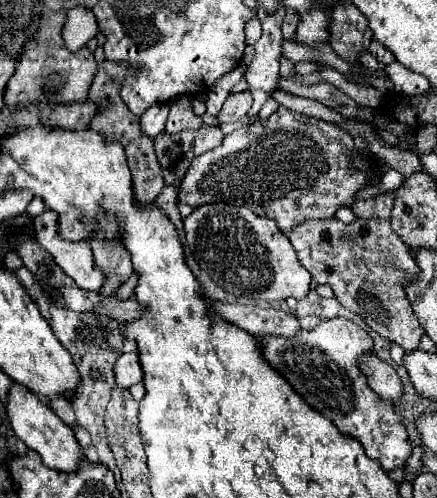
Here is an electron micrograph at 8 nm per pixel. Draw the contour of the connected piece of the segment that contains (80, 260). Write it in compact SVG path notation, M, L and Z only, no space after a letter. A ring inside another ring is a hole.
M44 210L44 214L34 218L36 240L54 256L56 264L84 290L98 292L104 284L104 274L98 266L94 266L90 244L78 244L62 240L56 234L58 218L54 212Z

